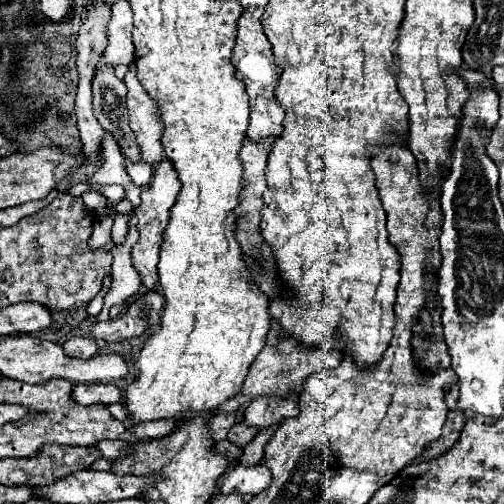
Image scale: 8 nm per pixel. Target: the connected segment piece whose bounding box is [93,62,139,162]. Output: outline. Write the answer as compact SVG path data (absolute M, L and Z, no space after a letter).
M99 62L97 74L93 76L93 112L99 124L115 134L121 152L127 154L131 162L139 162L137 146L133 146L133 130L129 130L125 94L127 88L123 80L115 76L115 68Z

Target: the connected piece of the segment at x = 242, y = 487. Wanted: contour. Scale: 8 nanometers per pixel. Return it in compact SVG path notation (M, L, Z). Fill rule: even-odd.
M233 464L227 466L225 472L217 478L215 490L219 494L259 494L271 484L271 470L263 464L257 466L243 466L243 464Z

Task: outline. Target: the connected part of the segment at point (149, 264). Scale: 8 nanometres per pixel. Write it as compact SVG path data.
M163 158L157 166L157 170L153 172L153 180L149 184L149 190L141 192L141 206L135 210L137 214L137 228L139 228L139 240L137 244L133 246L131 250L131 258L133 258L133 266L135 270L139 272L141 276L141 282L147 290L155 290L155 284L157 284L157 262L159 262L159 250L161 250L161 244L163 244L163 232L167 228L167 222L169 222L169 212L175 204L175 196L179 192L179 186L181 182L177 182L177 176L175 176L175 168L171 166L171 162L167 158Z

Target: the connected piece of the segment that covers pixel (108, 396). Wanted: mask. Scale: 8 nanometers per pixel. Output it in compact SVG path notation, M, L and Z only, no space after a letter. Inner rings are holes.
M75 384L73 396L83 406L89 406L93 402L101 404L121 402L121 390L115 384Z

